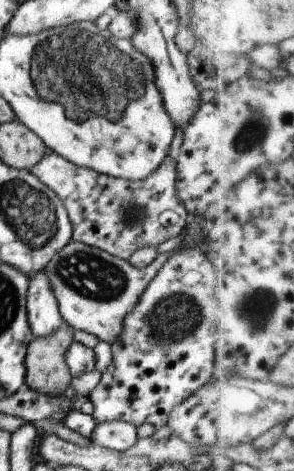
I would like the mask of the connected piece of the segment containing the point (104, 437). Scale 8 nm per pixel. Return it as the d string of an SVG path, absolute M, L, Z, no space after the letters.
M127 421L95 422L95 429L90 437L93 443L115 451L127 451L138 439L136 427Z

